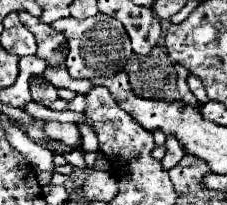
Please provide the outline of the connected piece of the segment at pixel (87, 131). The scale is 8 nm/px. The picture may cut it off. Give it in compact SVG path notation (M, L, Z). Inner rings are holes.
M77 124L81 128L81 134L83 134L83 152L97 152L99 150L99 142L97 142L97 136L93 134L91 126L87 124Z

